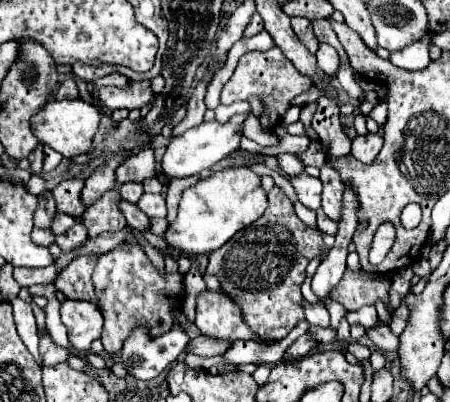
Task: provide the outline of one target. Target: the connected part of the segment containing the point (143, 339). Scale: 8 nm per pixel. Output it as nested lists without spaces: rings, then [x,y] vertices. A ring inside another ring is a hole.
[[[136,328],[124,342],[120,362],[128,368],[130,374],[138,378],[148,374],[146,380],[150,380],[150,376],[156,378],[184,352],[188,340],[190,338],[182,328],[174,328],[158,338],[150,338],[144,328]]]

